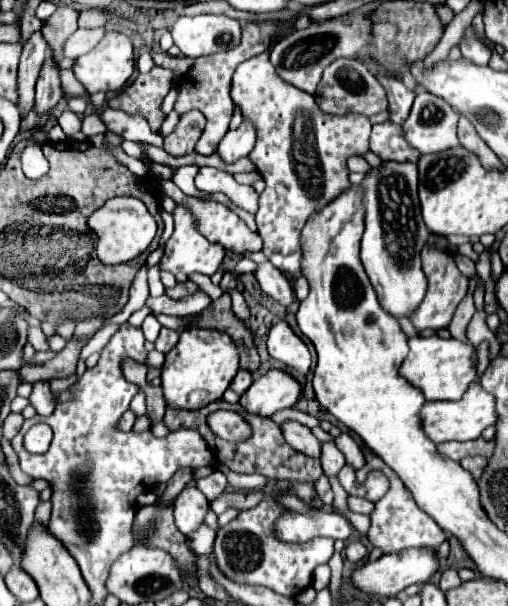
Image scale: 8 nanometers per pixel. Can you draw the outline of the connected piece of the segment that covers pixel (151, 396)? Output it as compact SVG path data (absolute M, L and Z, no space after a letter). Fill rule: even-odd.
M144 385L142 387L144 395L146 395L146 415L150 419L150 425L154 425L156 421L160 421L164 417L166 411L166 403L162 397L162 387L152 387L152 385Z

